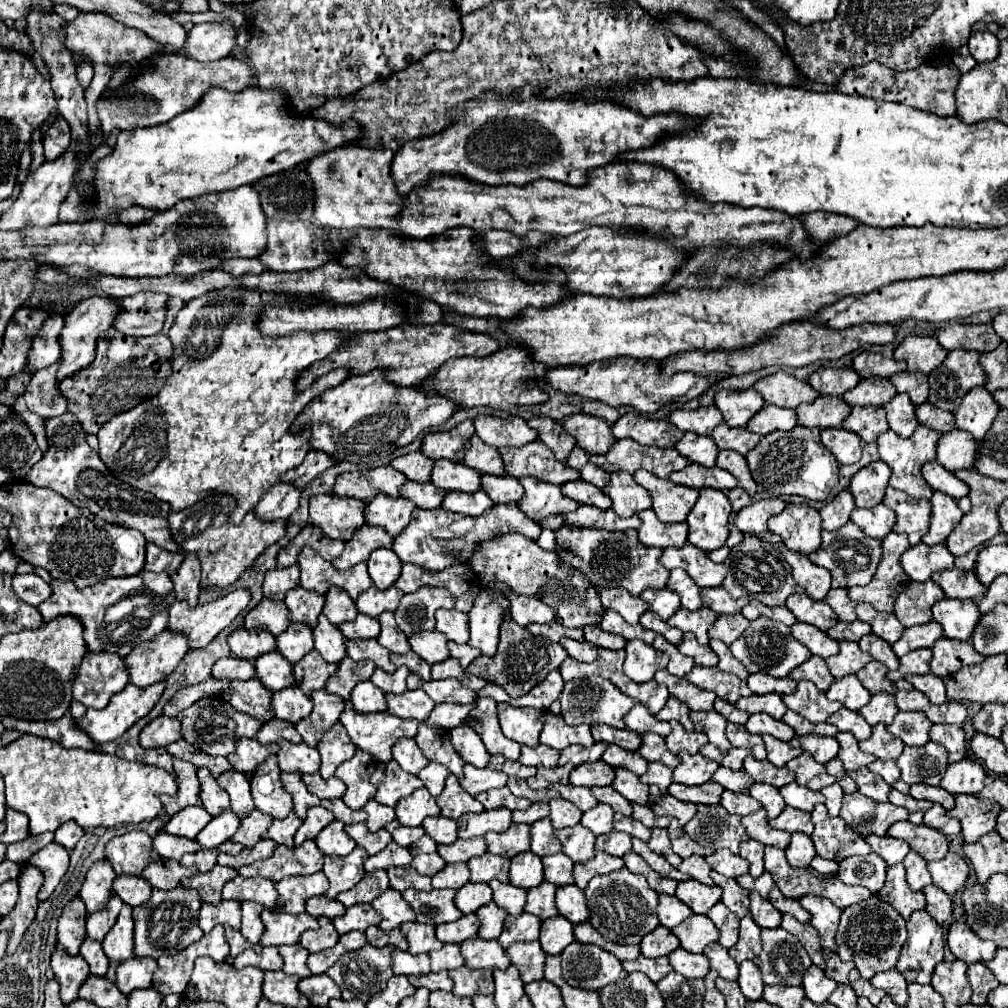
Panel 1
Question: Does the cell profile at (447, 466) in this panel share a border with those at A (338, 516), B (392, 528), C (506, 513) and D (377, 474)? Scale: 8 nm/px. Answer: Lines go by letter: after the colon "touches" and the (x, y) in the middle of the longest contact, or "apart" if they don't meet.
A: apart
B: apart
C: apart
D: apart

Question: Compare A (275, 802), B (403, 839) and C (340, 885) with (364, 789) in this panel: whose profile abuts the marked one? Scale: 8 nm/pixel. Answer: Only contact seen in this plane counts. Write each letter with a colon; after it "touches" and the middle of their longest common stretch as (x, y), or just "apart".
A: apart
B: apart
C: apart

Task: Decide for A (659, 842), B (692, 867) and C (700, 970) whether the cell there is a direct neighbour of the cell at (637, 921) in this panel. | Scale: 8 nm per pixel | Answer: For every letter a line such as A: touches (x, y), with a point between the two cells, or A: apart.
A: apart
B: apart
C: apart

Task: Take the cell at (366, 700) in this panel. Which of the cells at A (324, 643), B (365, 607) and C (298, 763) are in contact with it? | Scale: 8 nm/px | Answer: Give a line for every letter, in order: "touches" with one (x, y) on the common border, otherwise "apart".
A: apart
B: apart
C: apart

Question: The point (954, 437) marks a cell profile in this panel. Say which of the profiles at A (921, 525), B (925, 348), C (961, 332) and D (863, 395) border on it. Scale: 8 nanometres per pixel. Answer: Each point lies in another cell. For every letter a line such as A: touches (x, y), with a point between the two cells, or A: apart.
A: apart
B: apart
C: apart
D: apart

